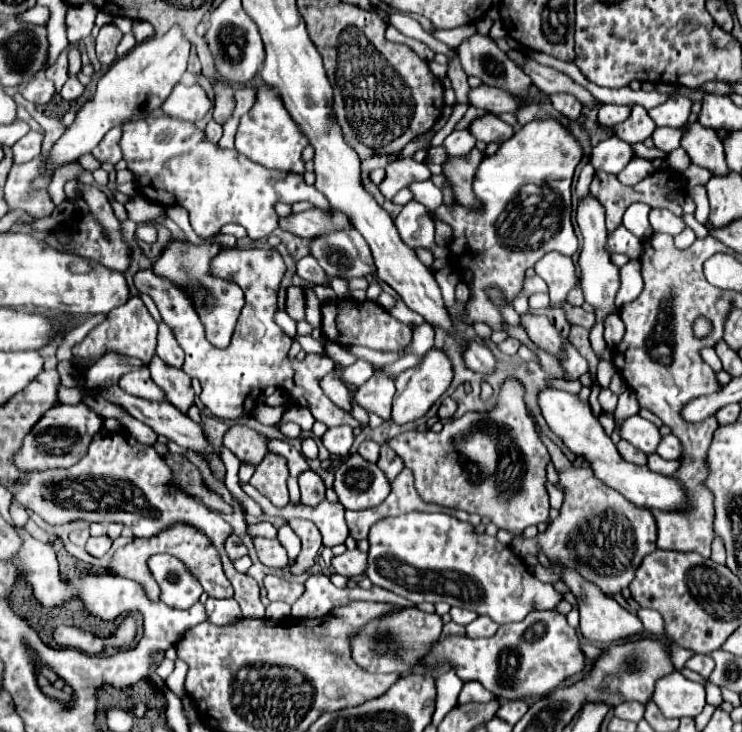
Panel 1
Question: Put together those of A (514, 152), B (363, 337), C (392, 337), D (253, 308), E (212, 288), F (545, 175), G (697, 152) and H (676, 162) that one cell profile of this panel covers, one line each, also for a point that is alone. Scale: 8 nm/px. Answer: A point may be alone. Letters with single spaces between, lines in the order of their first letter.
A F
B C
D
E
G
H

